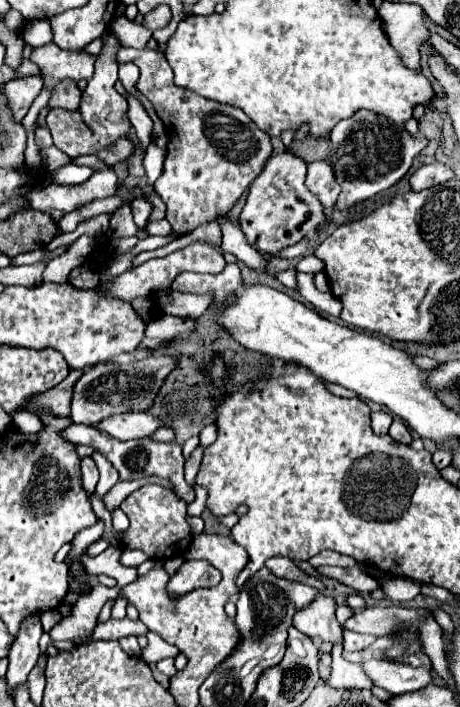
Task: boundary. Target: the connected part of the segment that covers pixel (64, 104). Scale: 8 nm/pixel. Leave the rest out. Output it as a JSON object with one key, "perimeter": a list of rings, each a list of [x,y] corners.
{"perimeter":[[[60,80],[52,90],[50,90],[50,100],[48,100],[48,110],[54,108],[64,108],[64,110],[78,110],[82,92],[78,90],[74,80]]]}

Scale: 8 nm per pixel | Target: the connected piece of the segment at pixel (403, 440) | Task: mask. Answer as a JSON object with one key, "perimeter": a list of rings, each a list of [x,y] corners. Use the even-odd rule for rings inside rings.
{"perimeter":[[[394,418],[394,422],[392,422],[388,434],[390,434],[396,442],[400,442],[400,444],[410,444],[410,440],[412,440],[408,426],[406,426],[400,418]]]}

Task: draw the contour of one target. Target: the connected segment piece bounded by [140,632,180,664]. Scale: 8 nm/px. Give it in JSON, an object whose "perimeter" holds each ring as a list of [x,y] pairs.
{"perimeter":[[[148,632],[146,634],[148,644],[146,648],[142,648],[140,659],[146,664],[158,664],[164,658],[176,658],[180,654],[180,650],[168,642],[164,642],[160,636],[156,636],[156,632]]]}

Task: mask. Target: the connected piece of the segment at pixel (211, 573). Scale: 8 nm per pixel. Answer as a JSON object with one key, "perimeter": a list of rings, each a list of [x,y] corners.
{"perimeter":[[[186,560],[166,584],[166,592],[172,600],[196,590],[196,588],[214,588],[220,584],[222,574],[208,564],[206,560]]]}

